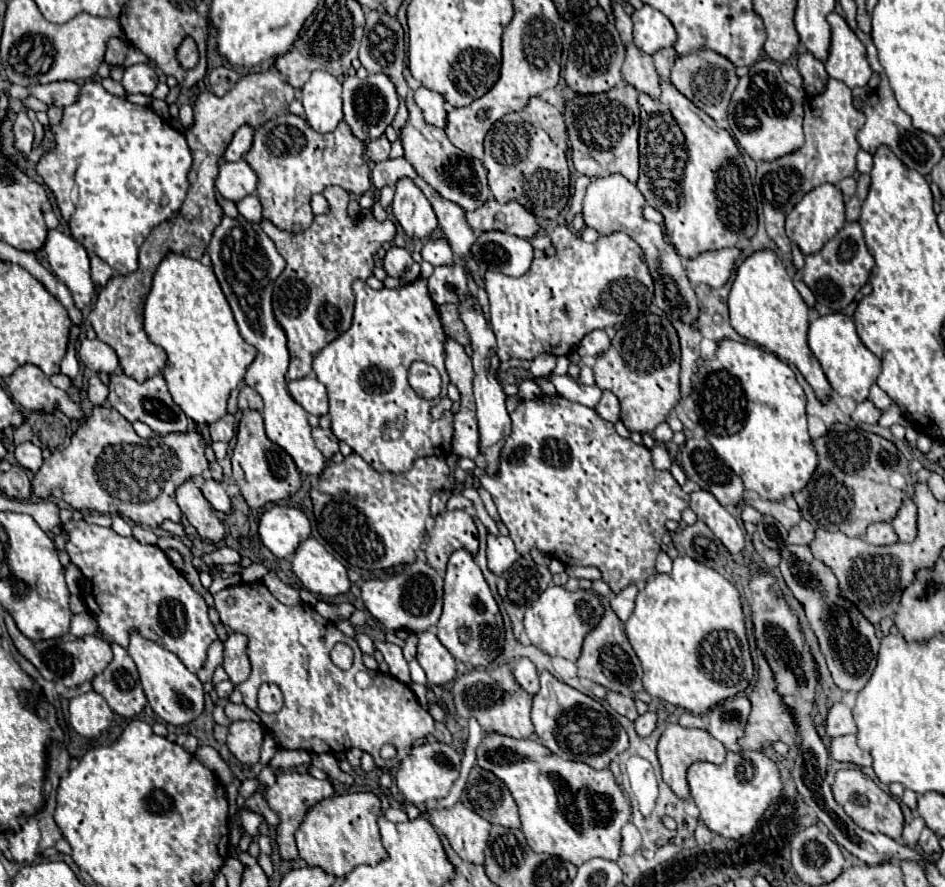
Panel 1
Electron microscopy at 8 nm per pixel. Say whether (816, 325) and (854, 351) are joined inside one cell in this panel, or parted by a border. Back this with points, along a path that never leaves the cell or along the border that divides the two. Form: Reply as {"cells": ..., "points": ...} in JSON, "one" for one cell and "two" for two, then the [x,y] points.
{"cells":"one","points":[[835,339]]}

